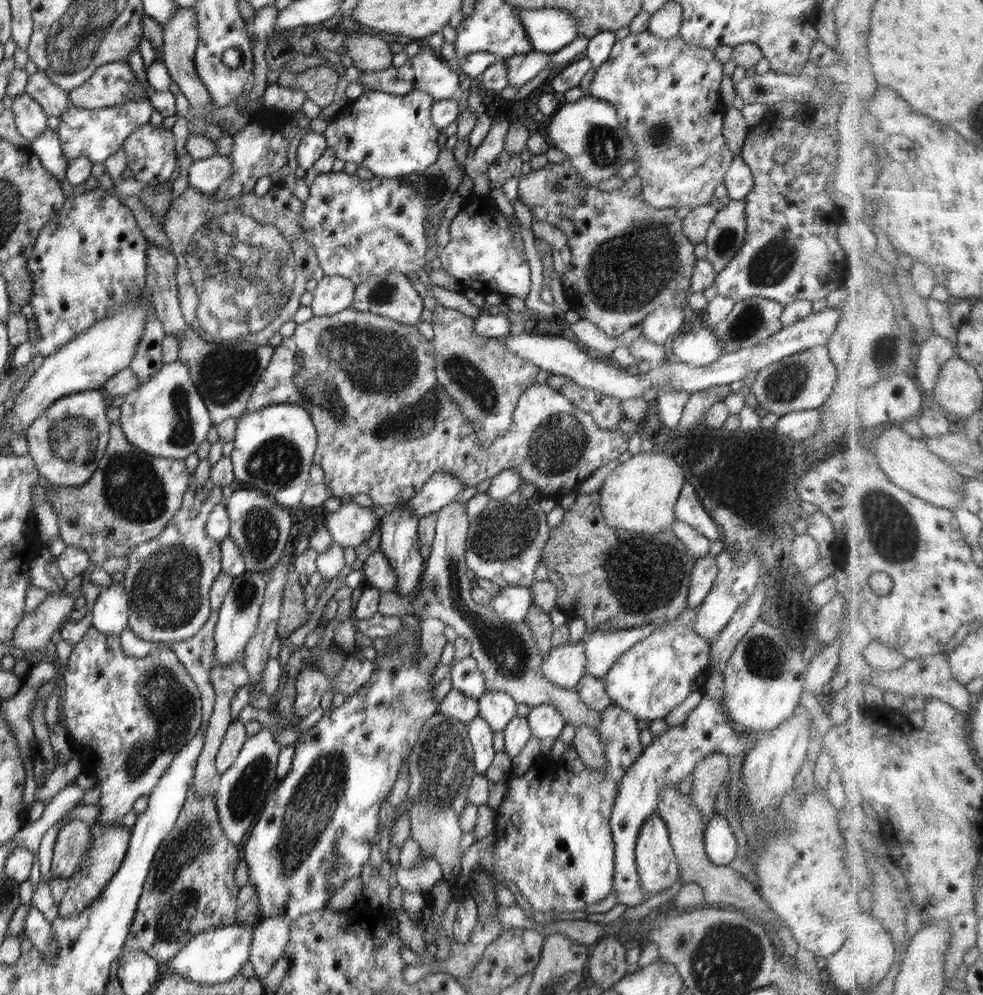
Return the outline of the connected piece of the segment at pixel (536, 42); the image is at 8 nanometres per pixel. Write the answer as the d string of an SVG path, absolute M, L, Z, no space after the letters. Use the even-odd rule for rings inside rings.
M519 8L518 17L535 52L554 53L572 44L578 35L578 24L568 11L554 8Z

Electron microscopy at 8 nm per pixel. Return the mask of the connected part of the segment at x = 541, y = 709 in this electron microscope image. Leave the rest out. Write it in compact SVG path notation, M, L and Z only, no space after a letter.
M549 704L531 707L526 718L531 736L539 738L546 747L550 747L560 737L563 728L567 725L560 712Z

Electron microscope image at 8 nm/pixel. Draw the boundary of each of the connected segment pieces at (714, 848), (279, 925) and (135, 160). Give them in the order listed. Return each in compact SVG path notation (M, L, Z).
M716 813L710 817L703 828L703 845L705 853L714 864L728 865L734 860L738 852L738 842L726 814Z
M283 916L258 919L253 928L249 959L258 979L268 976L276 962L284 957L290 941L290 924Z
M151 123L138 127L125 140L122 149L127 156L127 168L134 177L148 179L153 184L166 181L174 169L174 163L178 156L175 154L175 136L163 125L152 125Z

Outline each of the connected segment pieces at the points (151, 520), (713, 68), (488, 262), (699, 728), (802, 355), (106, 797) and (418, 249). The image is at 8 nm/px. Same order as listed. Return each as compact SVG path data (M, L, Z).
M117 423L110 427L109 433L107 450L86 484L76 488L51 486L45 492L46 501L55 508L58 516L60 538L67 546L82 549L96 565L101 565L113 556L127 556L135 546L158 537L182 507L184 493L188 491L190 480L194 476L188 472L184 459L162 459L134 449Z
M649 31L641 34L630 34L623 40L618 40L612 48L611 55L608 60L605 60L598 68L595 68L594 78L590 83L588 94L597 100L604 100L608 104L612 104L616 108L618 120L620 124L625 126L631 139L635 142L635 162L640 163L638 167L638 175L641 180L641 195L642 198L654 208L682 208L682 206L705 205L711 202L715 188L723 183L724 175L728 167L734 160L734 154L730 147L726 144L722 127L724 123L724 114L726 114L726 105L720 97L720 81L724 78L723 64L714 57L715 50L708 48L699 48L693 45L688 45L680 36L671 40L662 40L654 37L654 34Z
M470 195L465 198L463 207L452 219L449 228L450 240L448 245L439 252L442 270L457 278L463 289L474 290L484 296L498 292L508 299L512 296L525 299L530 294L530 267L526 257L516 248L513 230L508 220L497 209L494 200L488 195Z
M703 694L700 703L686 716L685 722L678 726L671 726L662 731L660 735L656 735L652 740L652 744L646 745L642 754L637 758L636 762L626 771L624 777L621 778L614 799L614 804L609 818L610 830L615 844L615 871L613 874L613 889L616 890L618 903L625 904L628 907L641 904L644 900L645 890L641 887L638 878L638 871L635 863L635 844L638 838L639 828L642 823L649 817L654 815L655 806L659 799L659 792L668 785L678 785L684 778L692 774L694 767L705 756L714 752L722 752L728 758L734 755L745 756L754 748L756 741L748 741L745 734L736 731L725 717L721 710L720 703L713 698Z
M826 346L813 348L791 354L778 362L772 363L770 366L763 368L757 372L754 382L748 386L752 394L755 394L756 404L765 408L768 412L774 412L777 415L788 414L789 412L798 412L820 408L830 398L834 385L836 384L837 370L836 365L832 362L829 350Z
M90 627L76 646L73 647L66 668L64 668L63 679L66 685L64 694L64 716L66 717L66 729L70 734L74 751L77 753L82 763L82 772L90 776L96 776L97 786L100 788L101 796L97 805L100 812L97 818L98 823L109 825L120 825L122 817L133 809L134 801L140 796L149 795L154 788L157 787L158 781L164 774L164 771L170 766L171 760L182 747L196 736L198 730L201 729L201 694L198 685L189 675L186 667L178 660L176 653L170 647L156 647L152 649L147 656L137 658L128 656L124 653L120 644L119 636L106 635L97 628Z
M342 170L319 173L309 189L309 196L303 200L301 227L326 276L343 276L358 286L371 276L386 272L407 275L418 272L426 264L430 238L427 234L425 196L412 186L412 182L405 184L397 177L376 176L364 180L356 173L351 175Z

